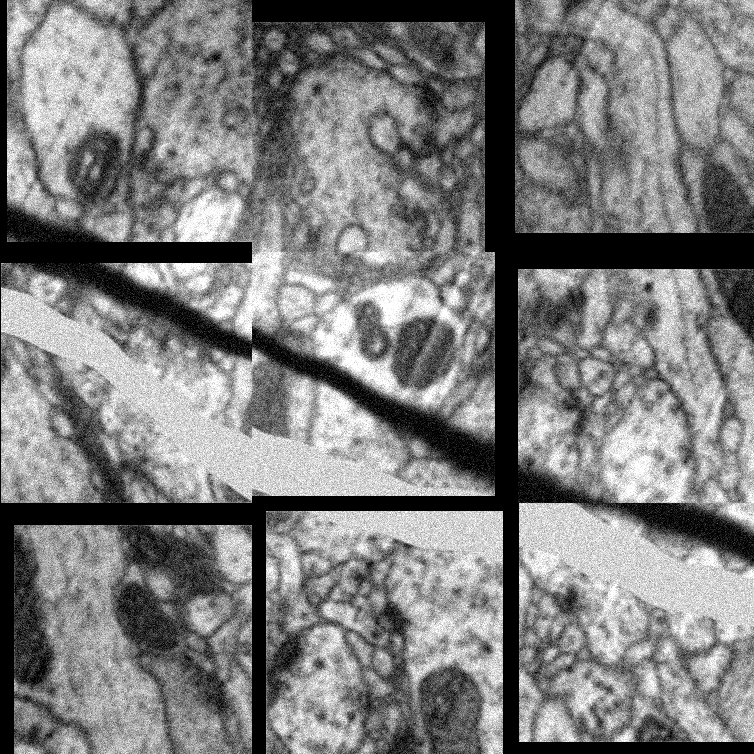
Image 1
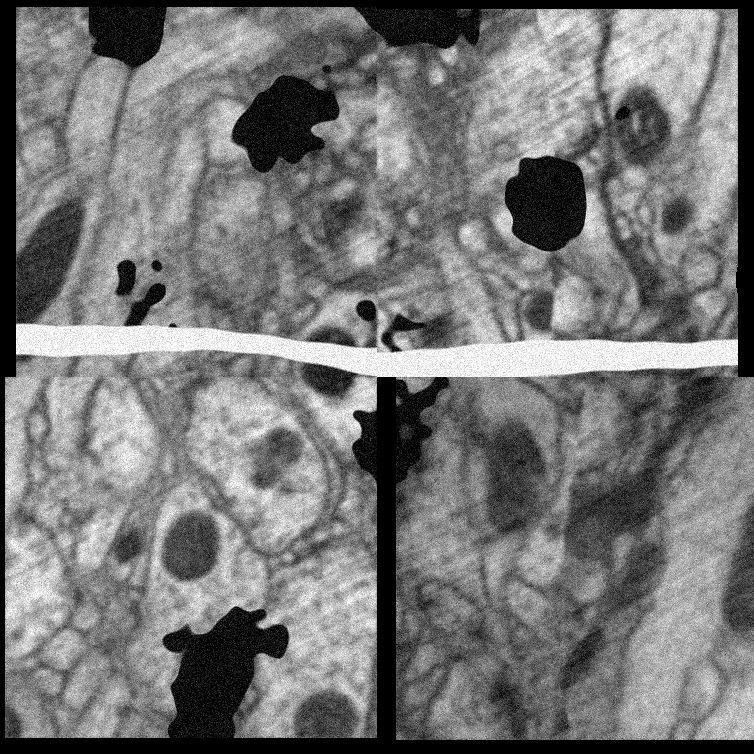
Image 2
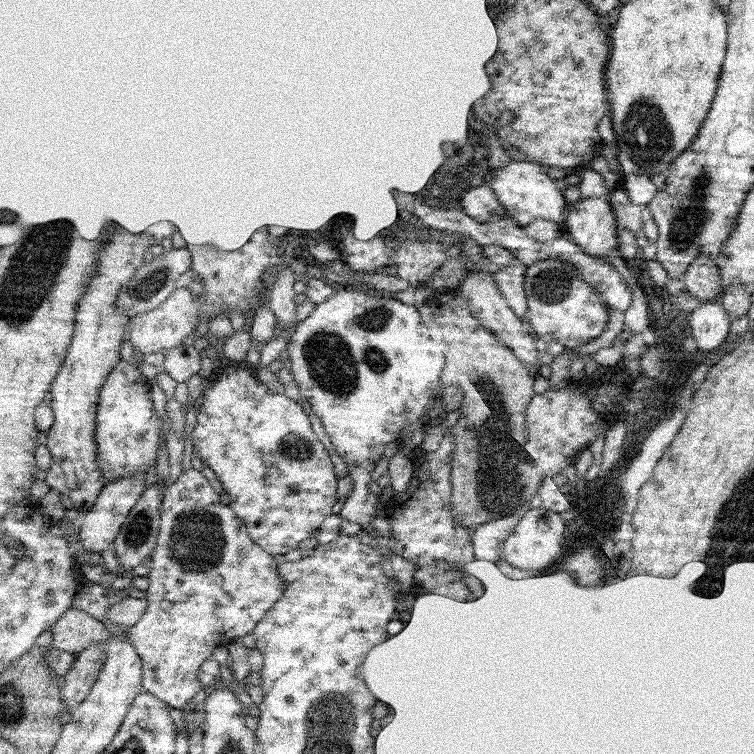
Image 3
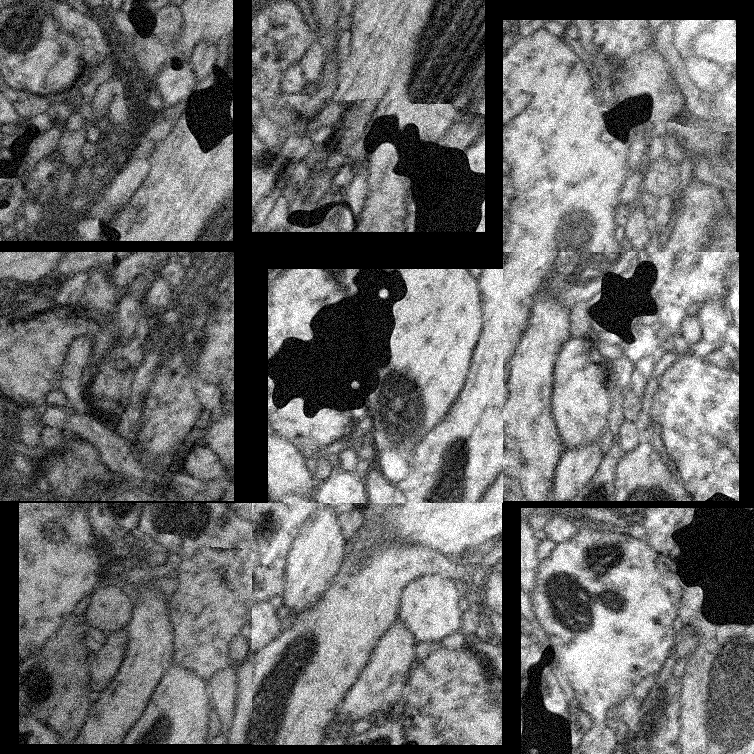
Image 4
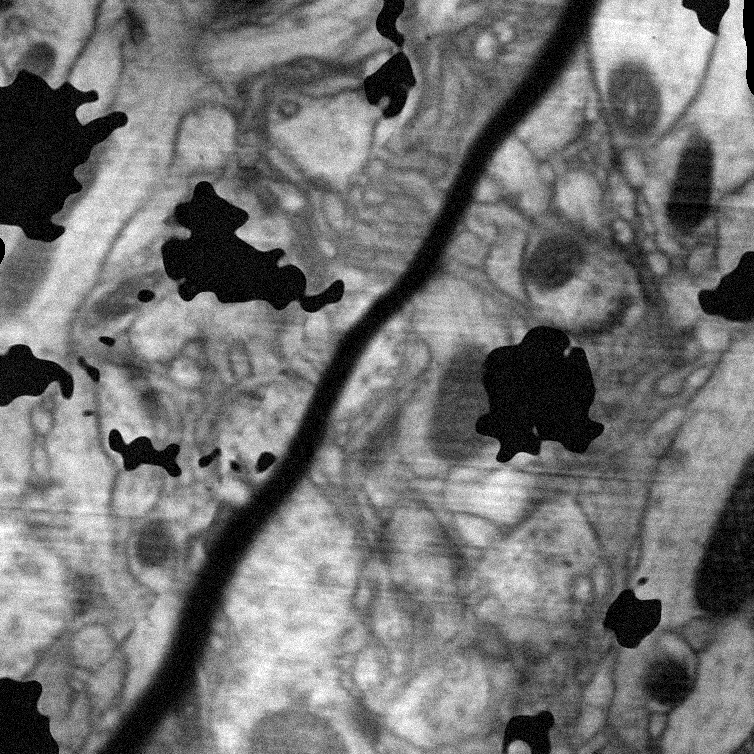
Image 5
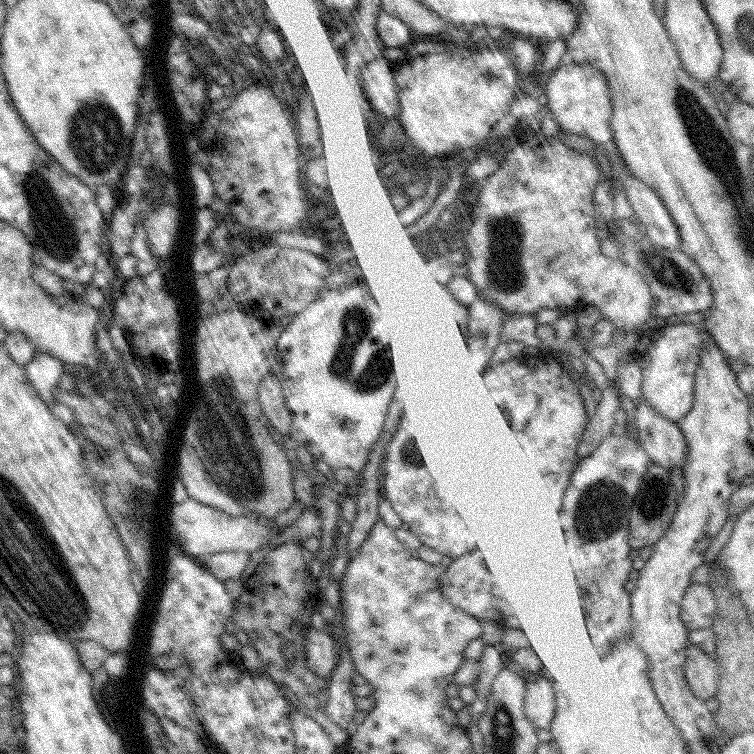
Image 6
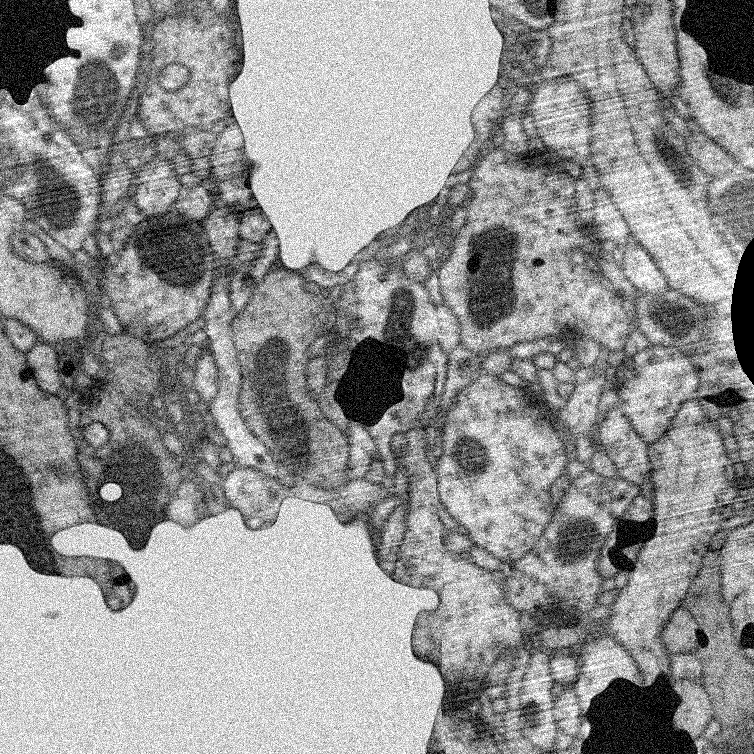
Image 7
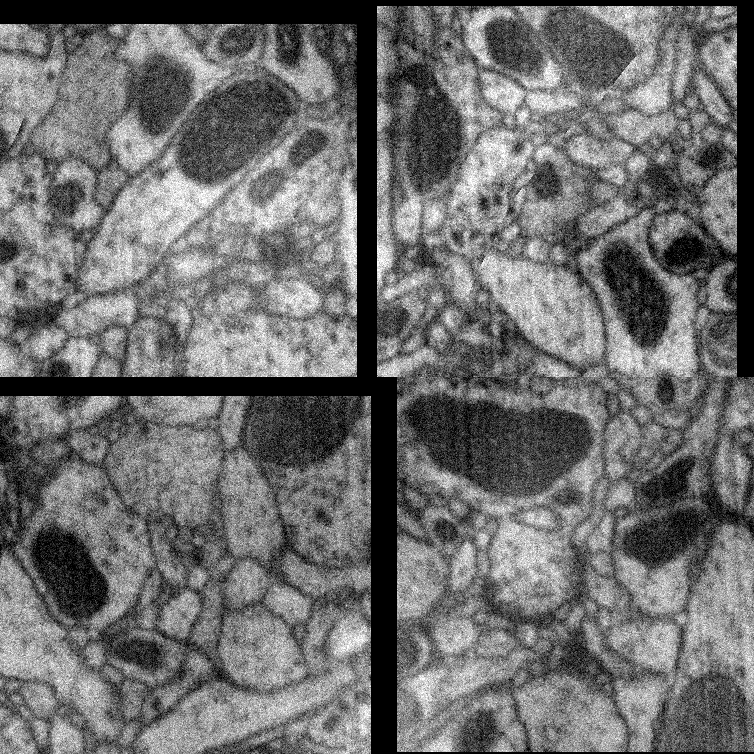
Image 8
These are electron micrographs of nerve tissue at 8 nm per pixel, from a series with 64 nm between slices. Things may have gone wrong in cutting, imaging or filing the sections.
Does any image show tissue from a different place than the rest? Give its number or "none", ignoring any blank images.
8

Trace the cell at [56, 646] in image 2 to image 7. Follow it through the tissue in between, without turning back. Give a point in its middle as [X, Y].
[678, 635]

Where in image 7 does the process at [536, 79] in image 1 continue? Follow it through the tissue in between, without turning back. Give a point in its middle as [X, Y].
[561, 113]

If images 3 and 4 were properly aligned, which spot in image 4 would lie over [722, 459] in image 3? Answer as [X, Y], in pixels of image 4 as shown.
[189, 208]

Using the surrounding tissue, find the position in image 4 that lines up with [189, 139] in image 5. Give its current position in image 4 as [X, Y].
[410, 606]

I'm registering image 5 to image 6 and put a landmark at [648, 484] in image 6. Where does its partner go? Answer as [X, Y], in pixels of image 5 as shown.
[157, 531]

